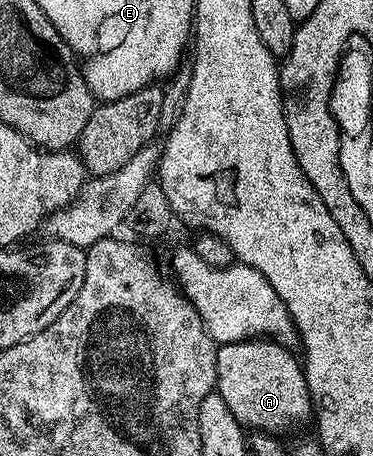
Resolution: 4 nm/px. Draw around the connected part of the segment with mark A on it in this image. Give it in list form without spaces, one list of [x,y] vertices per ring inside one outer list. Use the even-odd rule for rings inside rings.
[[[270,339],[234,341],[216,348],[217,391],[240,425],[248,430],[284,435],[312,420],[311,396],[303,366],[291,352],[288,346]]]

